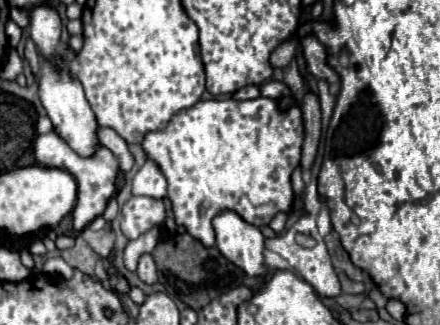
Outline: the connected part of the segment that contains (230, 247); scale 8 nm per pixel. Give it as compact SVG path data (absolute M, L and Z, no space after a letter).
M224 211L212 221L216 229L216 247L220 253L238 265L250 277L268 273L264 261L264 235L258 227L246 223L234 211Z

